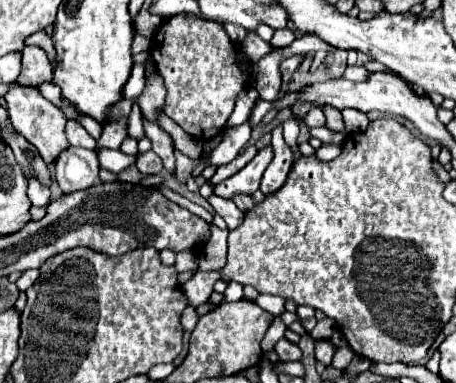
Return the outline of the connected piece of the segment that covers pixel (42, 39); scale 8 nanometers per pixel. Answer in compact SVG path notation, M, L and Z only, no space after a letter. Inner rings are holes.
M46 31L30 35L30 39L26 39L25 45L38 45L38 47L42 47L46 51L46 55L50 57L50 63L56 65L56 61L54 61L54 45L52 45L52 39L46 35Z

